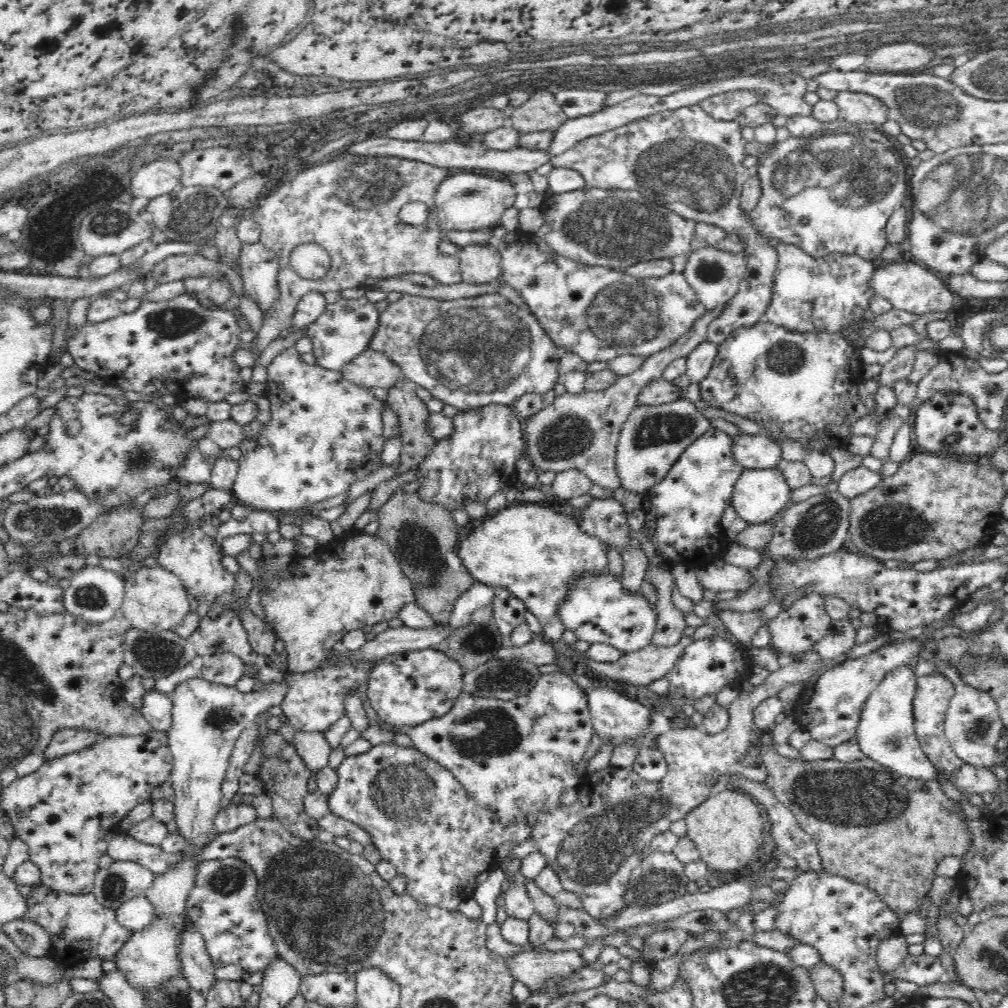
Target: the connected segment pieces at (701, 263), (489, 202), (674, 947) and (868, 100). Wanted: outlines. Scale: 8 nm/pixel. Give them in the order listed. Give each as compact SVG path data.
M706 246L689 254L683 274L691 288L696 292L700 303L706 308L706 311L710 311L731 302L739 290L740 282L744 279L746 264L744 252L730 253Z
M464 171L448 174L448 178L438 186L434 194L435 205L431 219L438 222L442 232L492 229L498 225L504 211L514 204L516 195L514 185L506 177L488 178L478 174L464 174Z
M681 928L654 932L652 936L644 938L642 959L655 963L675 954L688 938L688 932Z
M842 90L837 92L834 102L838 105L839 117L842 120L851 124L871 123L874 128L882 124L884 131L894 137L901 133L898 122L887 118L887 106L873 94Z

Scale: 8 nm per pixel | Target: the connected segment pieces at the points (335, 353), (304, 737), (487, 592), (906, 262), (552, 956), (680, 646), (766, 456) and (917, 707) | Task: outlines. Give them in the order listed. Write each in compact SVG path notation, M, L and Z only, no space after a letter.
M365 296L357 300L342 298L339 302L327 304L327 308L320 318L305 331L307 337L313 342L315 364L326 370L340 371L358 354L362 354L368 349L380 324L381 314L374 305Z
M296 732L294 746L306 767L312 772L328 766L332 748L322 732Z
M475 582L466 592L463 592L453 604L449 625L456 629L471 623L470 617L476 610L492 605L494 588Z
M910 257L892 264L885 264L883 267L878 266L870 287L874 289L876 295L888 300L893 309L904 310L918 316L950 310L955 295L941 274L929 271Z
M531 949L504 959L514 980L525 984L531 993L536 993L536 990L547 980L558 977L566 978L584 967L600 969L604 971L604 974L610 974L610 976L614 976L619 970L618 963L600 964L599 960L586 965L587 962L580 957L580 950L574 949L564 950L564 952L536 952Z
M683 636L682 640L680 640L678 644L674 644L674 646L654 646L653 644L650 644L642 650L625 653L616 660L616 662L594 662L587 658L587 668L594 672L595 677L603 678L608 676L608 678L618 679L619 685L628 683L646 686L647 684L650 684L650 682L660 680L660 678L666 676L666 673L673 667L673 664L678 662L678 659L682 656L685 648L692 642L690 637L691 636Z
M742 434L732 439L734 459L745 469L776 468L778 462L783 459L780 443L768 435Z
M942 674L917 677L916 694L912 702L916 735L927 758L934 764L938 777L940 773L950 776L950 773L960 770L965 764L952 750L943 730L943 723L954 693L953 682Z

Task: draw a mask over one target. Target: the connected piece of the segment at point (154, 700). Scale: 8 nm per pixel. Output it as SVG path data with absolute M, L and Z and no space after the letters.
M152 688L144 694L141 712L153 730L167 733L173 724L172 706L171 694L160 693Z

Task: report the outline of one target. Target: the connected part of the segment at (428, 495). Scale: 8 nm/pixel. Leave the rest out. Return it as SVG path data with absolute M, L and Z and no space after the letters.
M498 403L480 406L456 413L452 418L453 431L448 438L437 440L432 452L429 452L422 462L414 468L416 482L420 483L417 495L426 502L437 502L448 510L465 510L468 502L486 504L496 492L507 492L516 482L516 462L524 458L526 443L524 432L514 409Z

